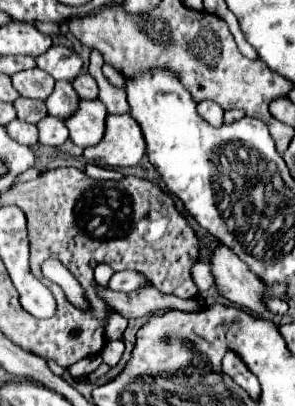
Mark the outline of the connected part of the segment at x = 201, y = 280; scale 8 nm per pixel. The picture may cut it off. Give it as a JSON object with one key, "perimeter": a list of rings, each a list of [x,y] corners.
{"perimeter":[[[198,261],[192,265],[192,279],[198,285],[198,291],[206,291],[210,285],[214,285],[214,279],[210,275],[210,265],[204,261]]]}

